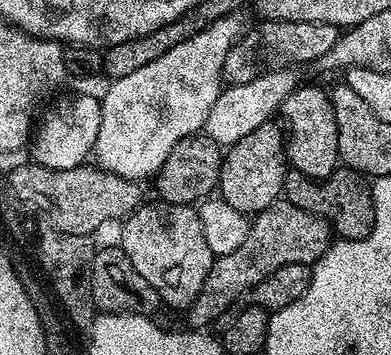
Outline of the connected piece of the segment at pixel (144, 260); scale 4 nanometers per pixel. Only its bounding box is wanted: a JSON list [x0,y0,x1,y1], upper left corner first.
[121,201,213,311]

